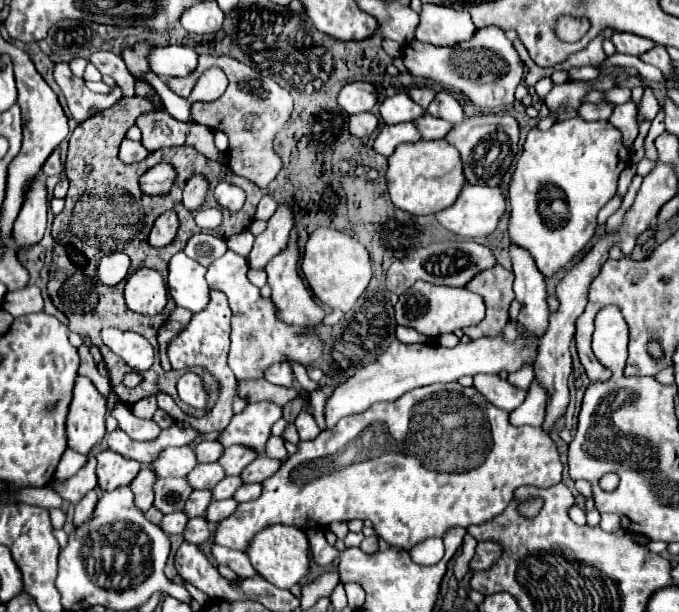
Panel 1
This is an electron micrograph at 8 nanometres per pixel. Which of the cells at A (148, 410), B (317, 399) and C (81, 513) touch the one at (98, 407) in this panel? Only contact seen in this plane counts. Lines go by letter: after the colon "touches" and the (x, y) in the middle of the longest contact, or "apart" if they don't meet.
A: apart
B: apart
C: apart

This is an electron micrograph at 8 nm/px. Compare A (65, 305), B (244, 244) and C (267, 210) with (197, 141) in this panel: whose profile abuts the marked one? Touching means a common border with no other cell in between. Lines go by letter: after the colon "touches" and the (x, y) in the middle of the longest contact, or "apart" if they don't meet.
A: touches (194, 148)
B: apart
C: apart

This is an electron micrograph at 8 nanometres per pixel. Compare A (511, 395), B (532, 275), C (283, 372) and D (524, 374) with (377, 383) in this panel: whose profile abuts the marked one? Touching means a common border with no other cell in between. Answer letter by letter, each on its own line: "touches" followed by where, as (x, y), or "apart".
A: touches (486, 373)
B: touches (526, 329)
C: apart
D: touches (521, 367)

